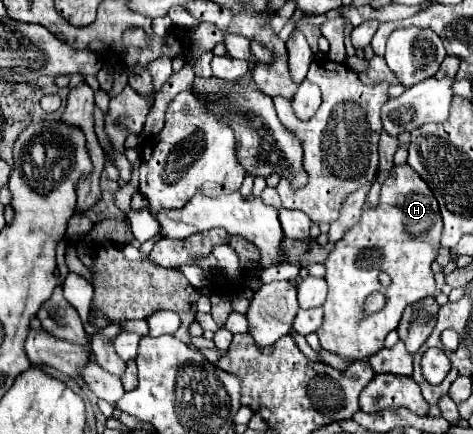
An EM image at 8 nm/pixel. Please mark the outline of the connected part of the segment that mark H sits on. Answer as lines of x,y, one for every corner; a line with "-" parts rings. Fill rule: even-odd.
407,163
395,165
389,171
389,177
381,187
379,205
375,209
363,209
361,221
349,233
345,233
345,237
341,241
335,243
335,249
331,251
329,259
325,261
325,267
329,273
329,297
323,305
325,321
323,321
321,329
317,331
321,347
325,351
341,355
343,359
367,359
373,353
377,353
379,349
383,349
383,341
385,341
387,333
397,327
403,309
423,297
435,295
435,279
433,279
431,263
437,257
441,231
443,231
443,221
441,221
439,207
437,207
437,199
431,193
431,189
427,187
427,183
-
381,271
385,271
393,279
393,283
389,287
383,287
379,283
377,275
-
373,291
381,291
387,297
387,305
383,307
383,311
379,311
375,315
363,315
365,297

